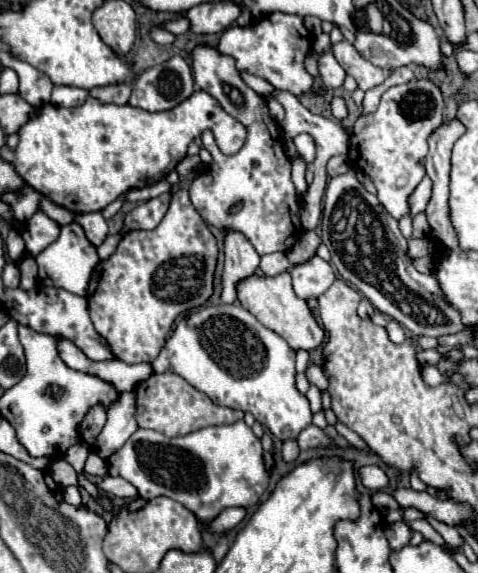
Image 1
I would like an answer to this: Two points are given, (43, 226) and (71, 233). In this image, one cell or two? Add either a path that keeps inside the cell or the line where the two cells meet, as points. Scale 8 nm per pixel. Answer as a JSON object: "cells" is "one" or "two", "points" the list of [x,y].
{"cells":"two","points":[[34,258],[57,240],[61,232],[61,226]]}

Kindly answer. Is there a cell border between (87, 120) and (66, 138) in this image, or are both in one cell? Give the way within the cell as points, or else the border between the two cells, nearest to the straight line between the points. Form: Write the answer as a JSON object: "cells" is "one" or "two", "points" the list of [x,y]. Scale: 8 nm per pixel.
{"cells":"one","points":[[76,128]]}

